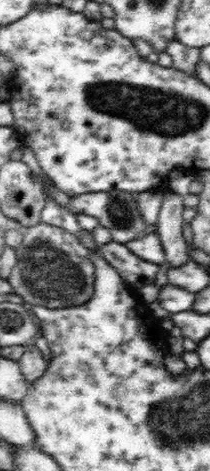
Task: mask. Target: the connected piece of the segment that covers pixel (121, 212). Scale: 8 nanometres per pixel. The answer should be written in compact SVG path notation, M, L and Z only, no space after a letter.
M113 190L73 196L65 206L74 215L97 217L111 233L115 243L127 244L143 237L147 222L141 216L137 201L129 192Z

